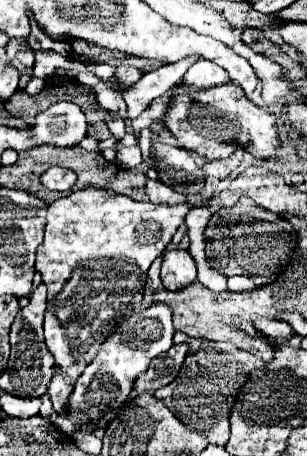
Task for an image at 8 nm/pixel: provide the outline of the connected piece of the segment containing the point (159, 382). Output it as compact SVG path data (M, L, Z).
M173 344L167 354L155 358L155 362L151 362L151 366L135 380L135 392L137 394L147 390L155 392L173 382L175 374L179 372L185 360L185 354L187 354L187 344Z

